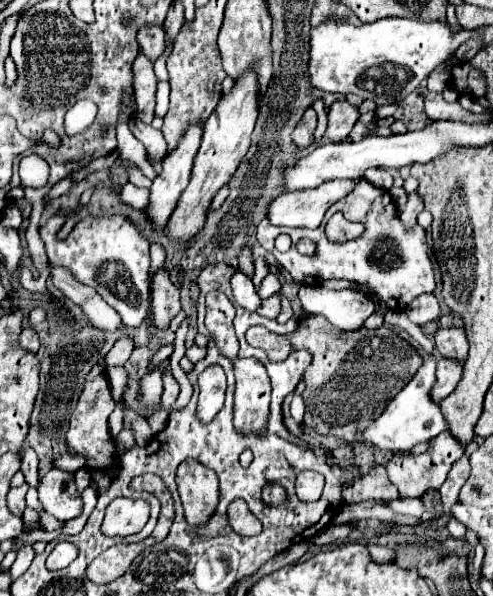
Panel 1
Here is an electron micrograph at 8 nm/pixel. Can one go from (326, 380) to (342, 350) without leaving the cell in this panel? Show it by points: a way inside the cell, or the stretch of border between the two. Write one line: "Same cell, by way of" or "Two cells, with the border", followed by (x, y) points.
Same cell, by way of (334, 365)

